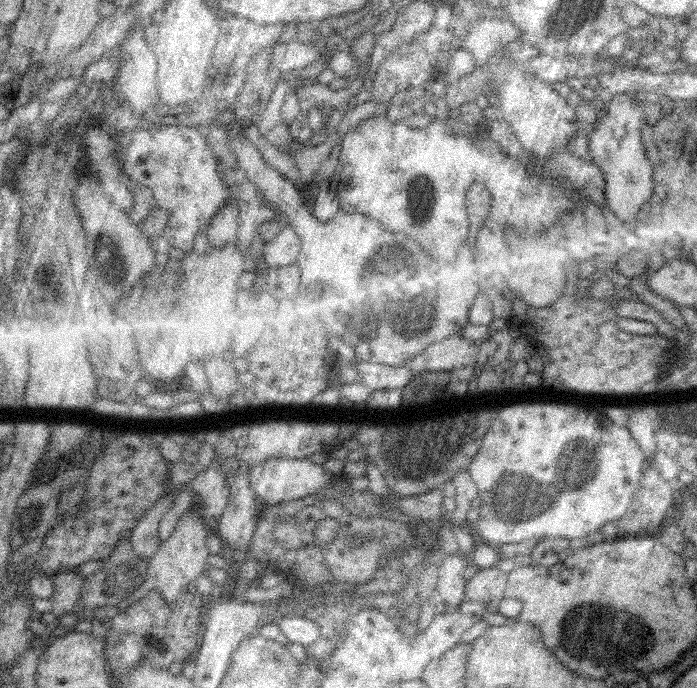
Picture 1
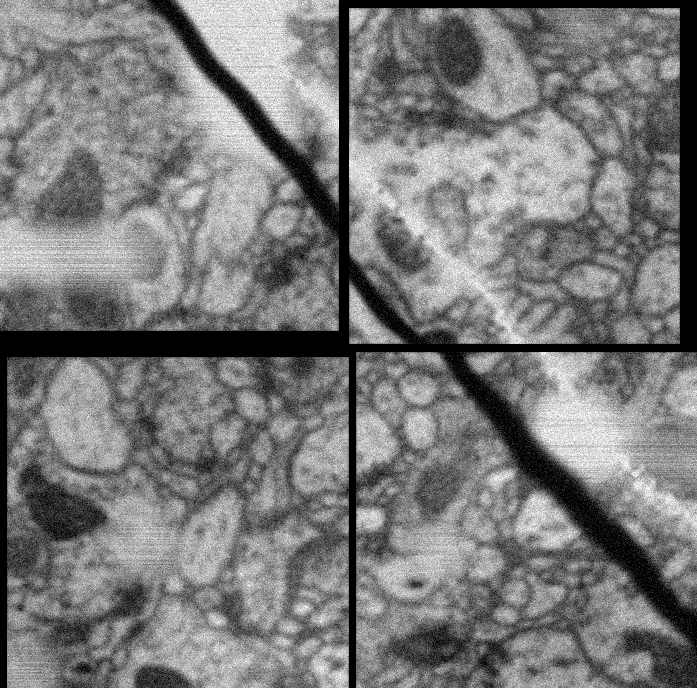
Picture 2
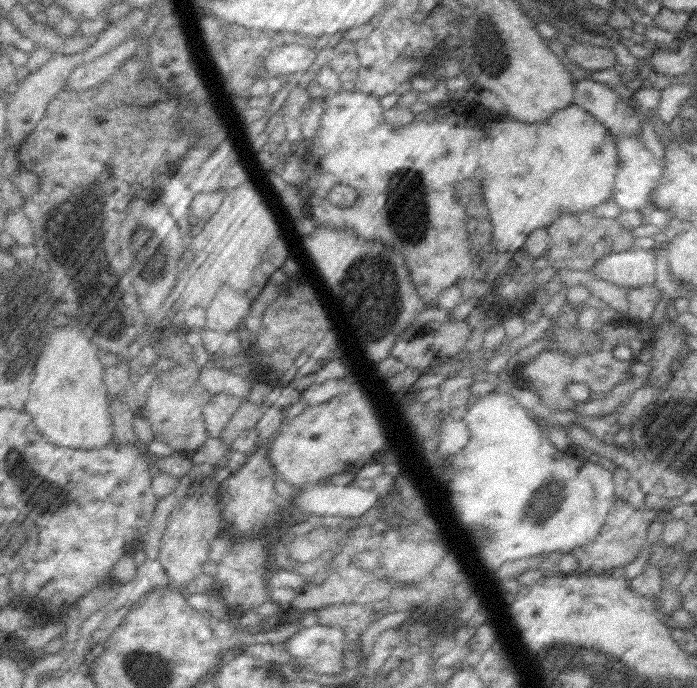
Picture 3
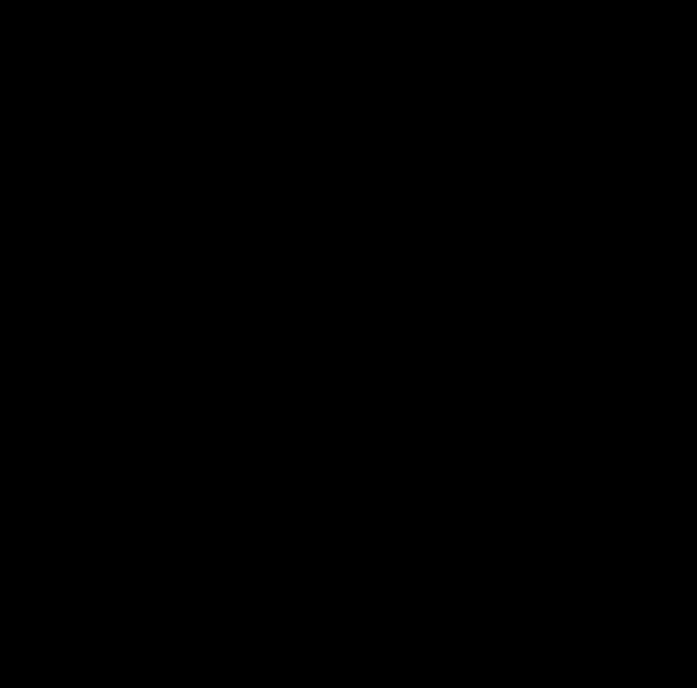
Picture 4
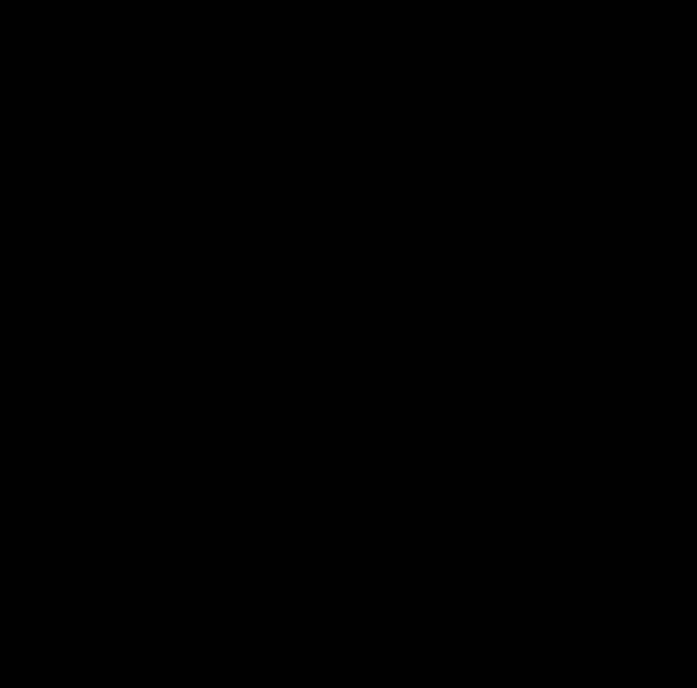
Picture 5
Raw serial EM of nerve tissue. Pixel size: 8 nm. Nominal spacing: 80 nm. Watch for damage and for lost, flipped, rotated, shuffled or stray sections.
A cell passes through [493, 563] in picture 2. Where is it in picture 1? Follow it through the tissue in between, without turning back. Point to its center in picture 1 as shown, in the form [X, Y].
[451, 590]

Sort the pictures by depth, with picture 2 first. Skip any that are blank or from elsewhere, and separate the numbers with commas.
2, 3, 1

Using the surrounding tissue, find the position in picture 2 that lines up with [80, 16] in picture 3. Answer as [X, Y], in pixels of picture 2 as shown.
[78, 1]

